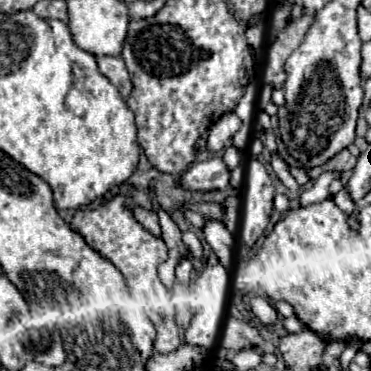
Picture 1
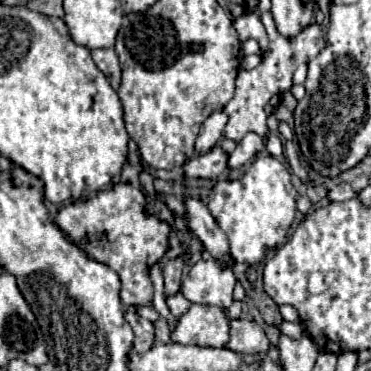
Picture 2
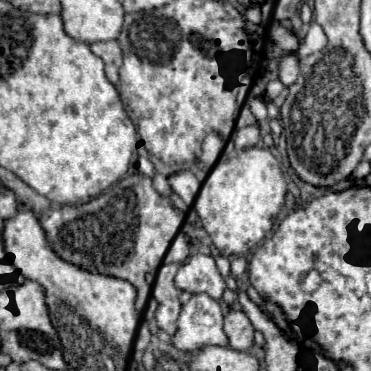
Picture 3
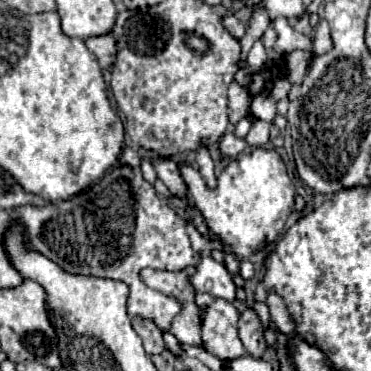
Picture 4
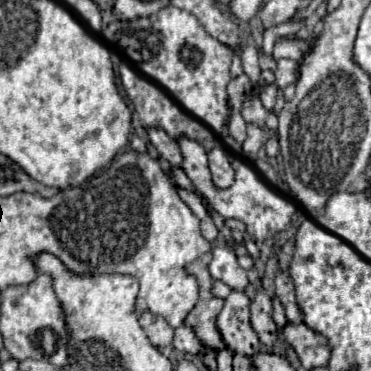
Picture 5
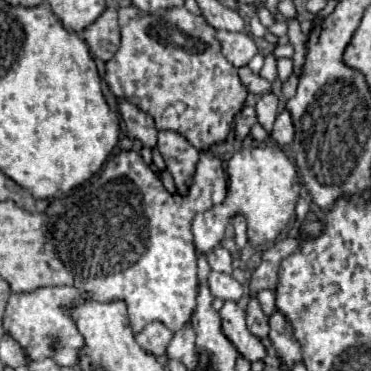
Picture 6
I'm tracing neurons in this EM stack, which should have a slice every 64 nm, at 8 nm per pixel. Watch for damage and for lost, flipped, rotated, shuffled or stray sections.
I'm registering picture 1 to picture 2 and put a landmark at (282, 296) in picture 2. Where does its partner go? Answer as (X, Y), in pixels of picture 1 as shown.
(274, 289)

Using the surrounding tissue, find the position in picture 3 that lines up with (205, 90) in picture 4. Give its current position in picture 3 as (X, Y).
(214, 93)

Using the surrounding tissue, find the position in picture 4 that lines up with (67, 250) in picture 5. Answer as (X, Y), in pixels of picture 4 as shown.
(59, 259)

